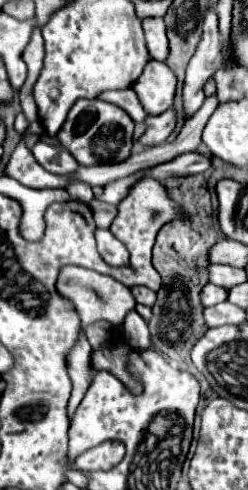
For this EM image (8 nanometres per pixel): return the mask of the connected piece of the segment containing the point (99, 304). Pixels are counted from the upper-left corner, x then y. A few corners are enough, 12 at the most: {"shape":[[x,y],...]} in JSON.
{"shape":[[75,265],[57,291],[73,301],[83,327],[123,323],[135,309],[125,285]]}

